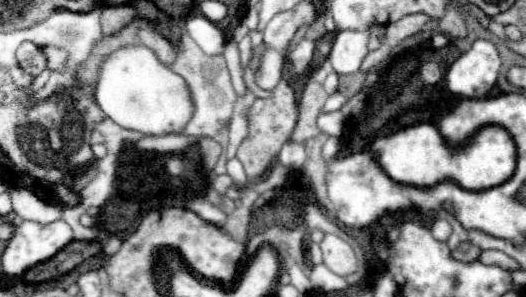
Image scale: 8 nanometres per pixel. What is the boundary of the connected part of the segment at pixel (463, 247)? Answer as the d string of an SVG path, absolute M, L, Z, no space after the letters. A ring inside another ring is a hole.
M460 243L460 245L452 251L452 257L454 257L456 261L462 261L462 263L472 263L472 261L478 259L478 255L480 255L480 249L478 249L476 245L472 245L472 243Z

